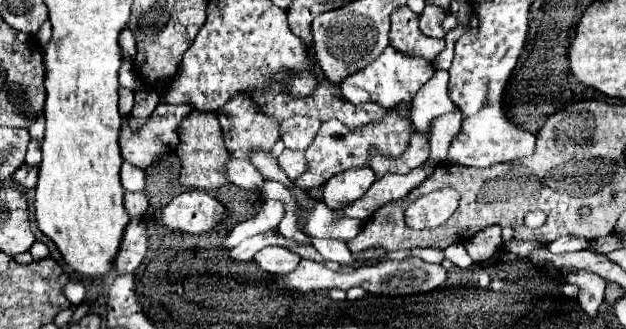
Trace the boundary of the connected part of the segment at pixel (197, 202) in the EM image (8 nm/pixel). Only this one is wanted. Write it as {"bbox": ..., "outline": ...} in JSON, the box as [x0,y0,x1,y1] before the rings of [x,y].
{"bbox":[162,190,226,234],"outline":[[[188,190],[173,198],[162,210],[164,226],[189,234],[212,230],[226,216],[226,208],[206,192]]]}

